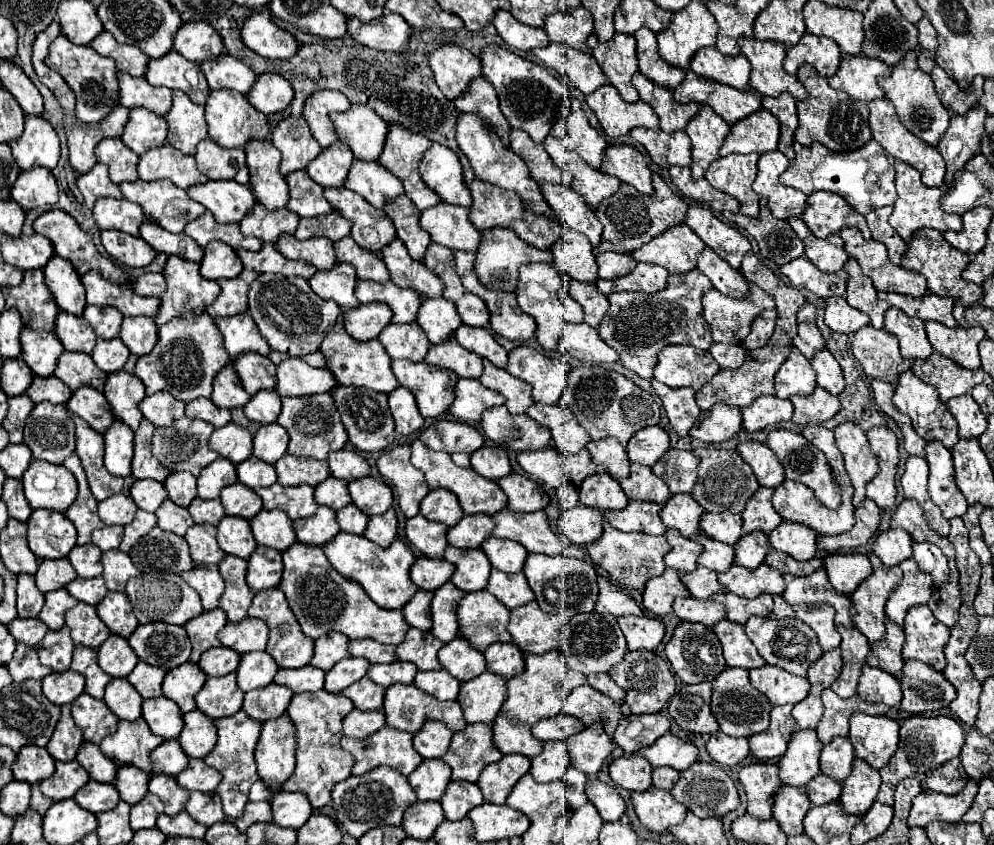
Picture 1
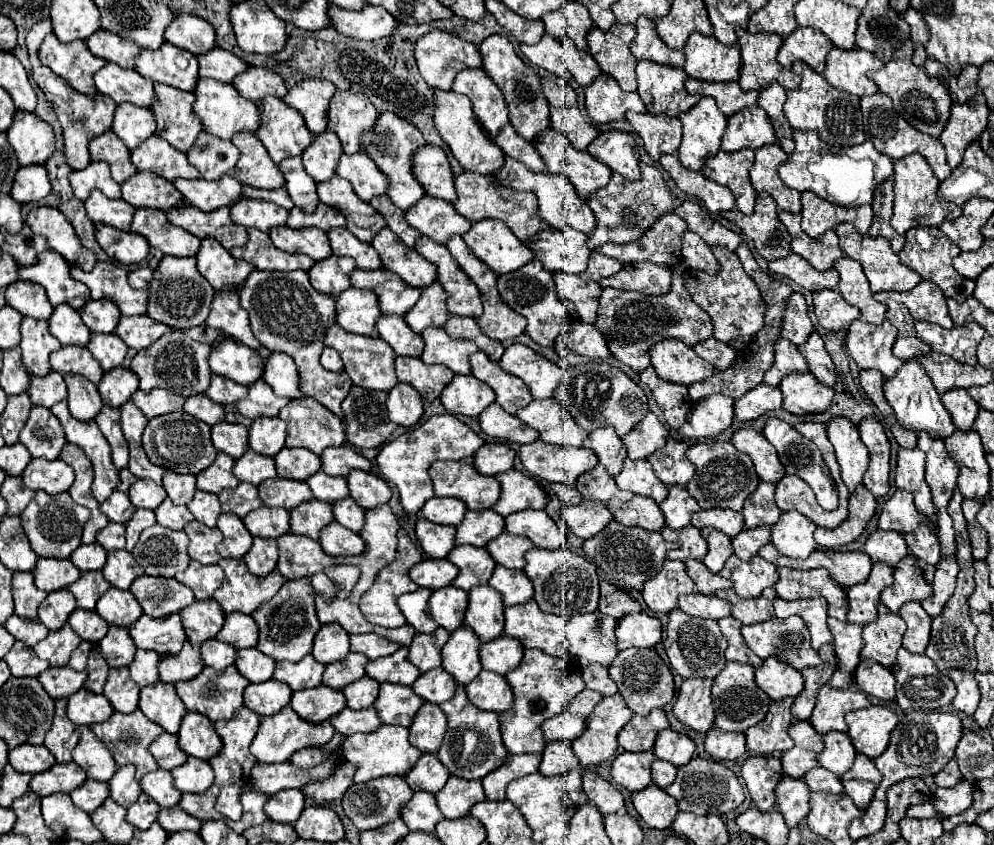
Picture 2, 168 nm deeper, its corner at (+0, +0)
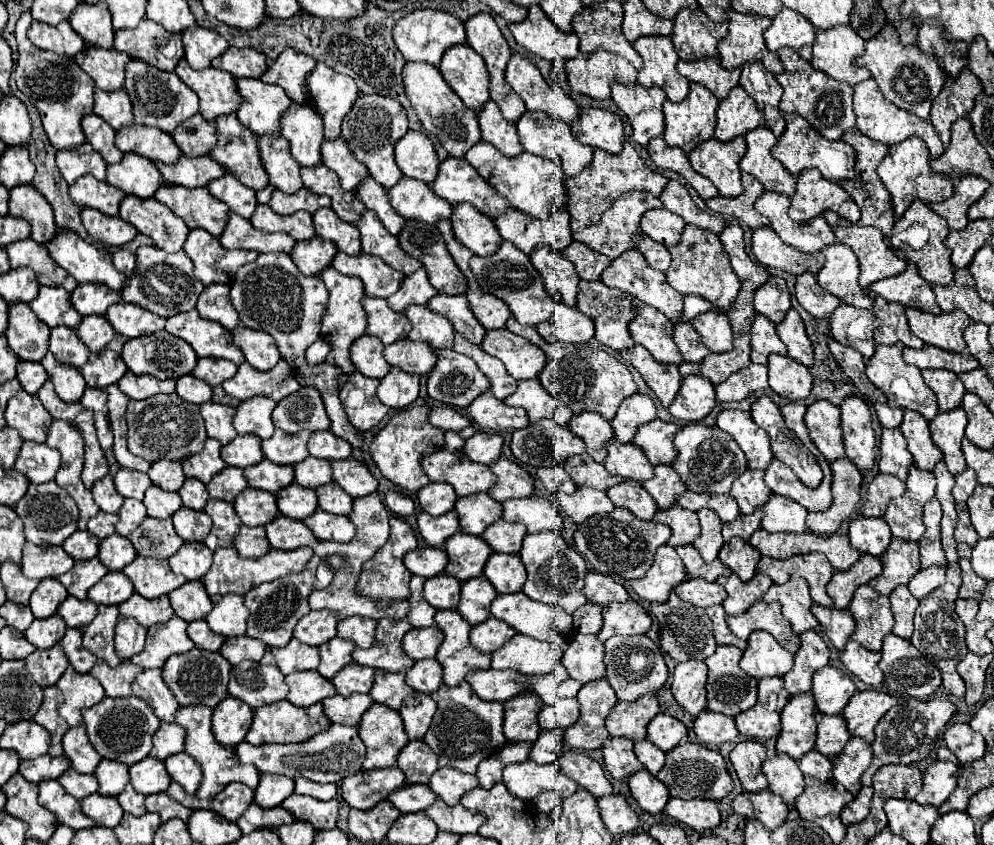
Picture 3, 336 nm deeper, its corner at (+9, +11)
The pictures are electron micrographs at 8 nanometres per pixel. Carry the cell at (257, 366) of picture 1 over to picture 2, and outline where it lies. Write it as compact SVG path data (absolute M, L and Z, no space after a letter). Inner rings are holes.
M207 326L191 328L185 332L193 340L213 344L213 352L209 356L211 372L225 376L225 378L231 378L243 386L251 386L263 376L265 360L259 356L259 352L255 352L255 350L235 342L235 340L223 338L221 332L215 332Z

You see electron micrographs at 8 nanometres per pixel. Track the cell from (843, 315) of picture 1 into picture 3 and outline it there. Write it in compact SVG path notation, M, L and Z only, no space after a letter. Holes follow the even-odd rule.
M802 273L796 277L794 293L798 303L814 317L830 317L830 313L840 305L838 297L826 293L812 273Z

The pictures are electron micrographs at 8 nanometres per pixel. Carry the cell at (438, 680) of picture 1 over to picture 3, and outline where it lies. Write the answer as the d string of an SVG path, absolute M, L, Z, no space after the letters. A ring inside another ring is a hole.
M436 659L416 661L406 673L406 683L422 693L434 693L442 685L442 665Z

